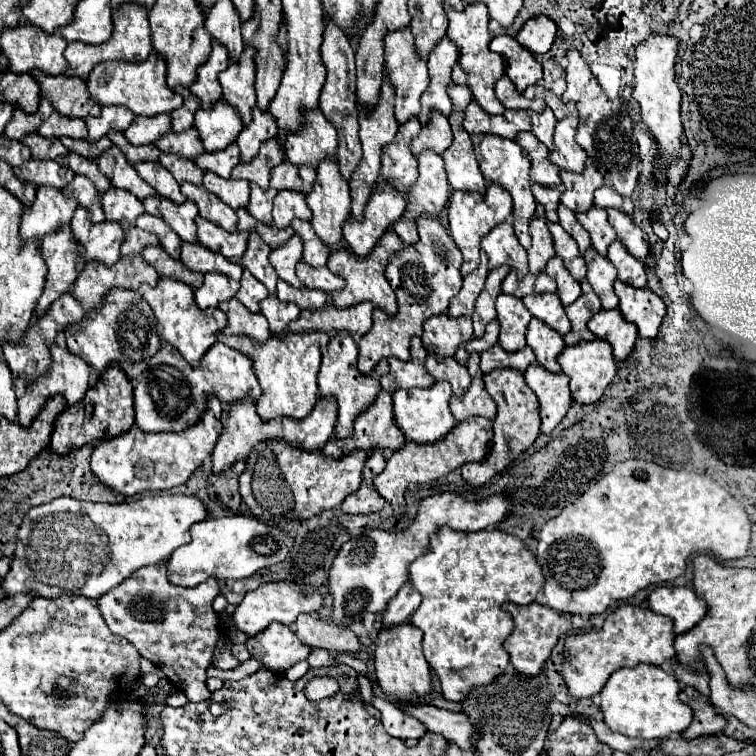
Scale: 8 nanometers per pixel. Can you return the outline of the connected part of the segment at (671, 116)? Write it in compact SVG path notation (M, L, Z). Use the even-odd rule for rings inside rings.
M653 34L635 50L635 90L633 100L641 108L643 126L653 134L657 142L657 156L653 160L653 178L657 186L667 184L667 170L671 164L679 160L677 152L681 150L681 136L683 136L683 124L679 116L681 106L681 90L675 82L675 56L677 56L679 42L671 36L659 36Z

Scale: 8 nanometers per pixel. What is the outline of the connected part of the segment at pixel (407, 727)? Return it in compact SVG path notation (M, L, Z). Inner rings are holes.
M379 692L373 696L373 706L377 710L381 710L381 722L391 736L397 736L403 740L425 736L427 728L417 718L407 716L399 706L395 706L387 698L383 698Z

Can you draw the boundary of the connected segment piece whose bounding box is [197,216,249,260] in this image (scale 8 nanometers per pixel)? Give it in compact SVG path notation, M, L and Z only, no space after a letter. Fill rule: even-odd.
M197 216L197 236L199 236L201 246L205 246L207 250L213 250L217 254L223 254L229 260L241 258L245 254L247 238L249 238L249 234L225 232L201 216Z

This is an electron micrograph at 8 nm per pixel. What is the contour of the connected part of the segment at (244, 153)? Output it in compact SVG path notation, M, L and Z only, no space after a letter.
M257 106L253 108L253 120L249 126L245 126L241 130L241 134L237 136L237 146L241 152L241 162L247 164L251 162L257 154L259 148L265 140L275 138L277 136L277 124L273 122L273 118L269 118L267 112L259 110Z

